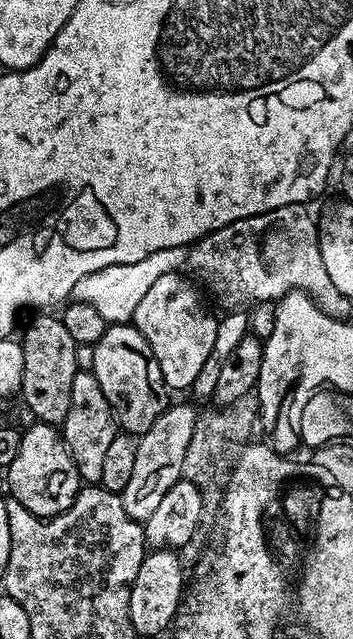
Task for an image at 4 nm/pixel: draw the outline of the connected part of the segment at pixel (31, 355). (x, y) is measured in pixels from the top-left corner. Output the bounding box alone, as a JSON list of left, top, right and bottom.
[20,312,77,427]

